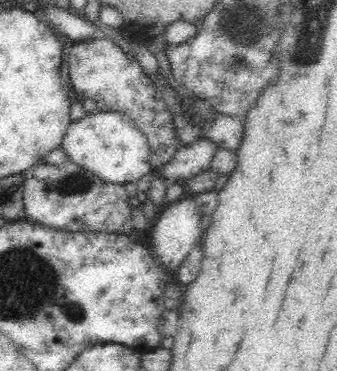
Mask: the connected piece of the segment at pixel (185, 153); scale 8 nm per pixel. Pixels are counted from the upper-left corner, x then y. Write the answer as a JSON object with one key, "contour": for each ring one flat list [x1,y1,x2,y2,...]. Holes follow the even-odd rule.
{"contour":[[197,137,192,143,183,145,177,154,169,160,169,164,163,164,156,169,164,172,168,178,162,178,168,184,171,182,184,183,192,176,210,168,210,162,217,154,216,142,207,138],[173,178,176,178,173,180]]}

